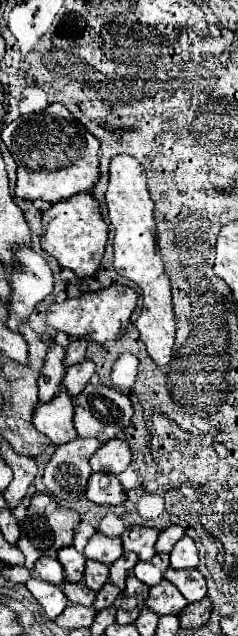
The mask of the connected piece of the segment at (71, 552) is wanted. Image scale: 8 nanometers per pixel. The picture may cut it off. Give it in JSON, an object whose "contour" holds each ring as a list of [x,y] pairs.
{"contour":[[[63,547],[59,551],[59,563],[65,567],[65,579],[67,581],[83,581],[83,571],[85,571],[85,557],[73,547]]]}

